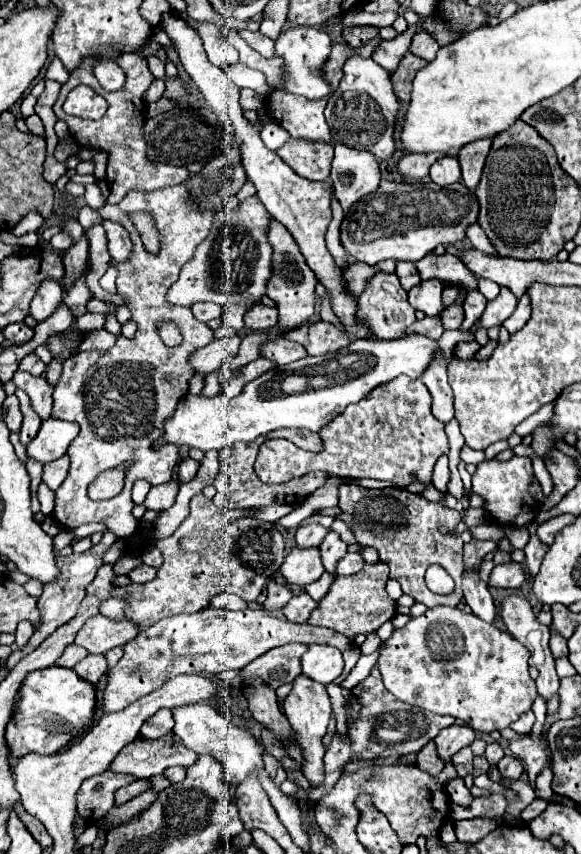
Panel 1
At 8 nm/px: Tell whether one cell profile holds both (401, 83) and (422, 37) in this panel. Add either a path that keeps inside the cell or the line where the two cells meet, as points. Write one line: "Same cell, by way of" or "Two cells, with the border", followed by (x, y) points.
Two cells, with the border (408, 51), (412, 52), (412, 55), (418, 56), (419, 58), (423, 58), (423, 60), (426, 60), (428, 63)

